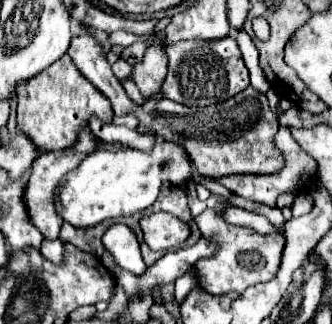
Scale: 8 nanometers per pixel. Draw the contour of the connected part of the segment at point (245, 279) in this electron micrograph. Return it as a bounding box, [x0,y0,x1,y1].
[194,210,284,295]

